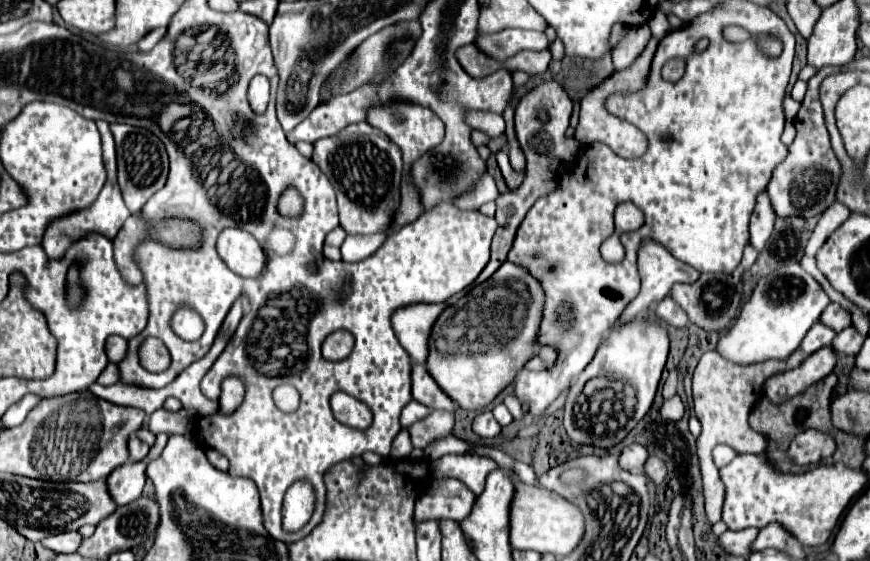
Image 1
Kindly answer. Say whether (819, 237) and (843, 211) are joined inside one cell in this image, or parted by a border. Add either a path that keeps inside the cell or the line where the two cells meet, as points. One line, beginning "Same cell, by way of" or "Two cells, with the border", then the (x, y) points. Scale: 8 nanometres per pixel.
Same cell, by way of (829, 224)

